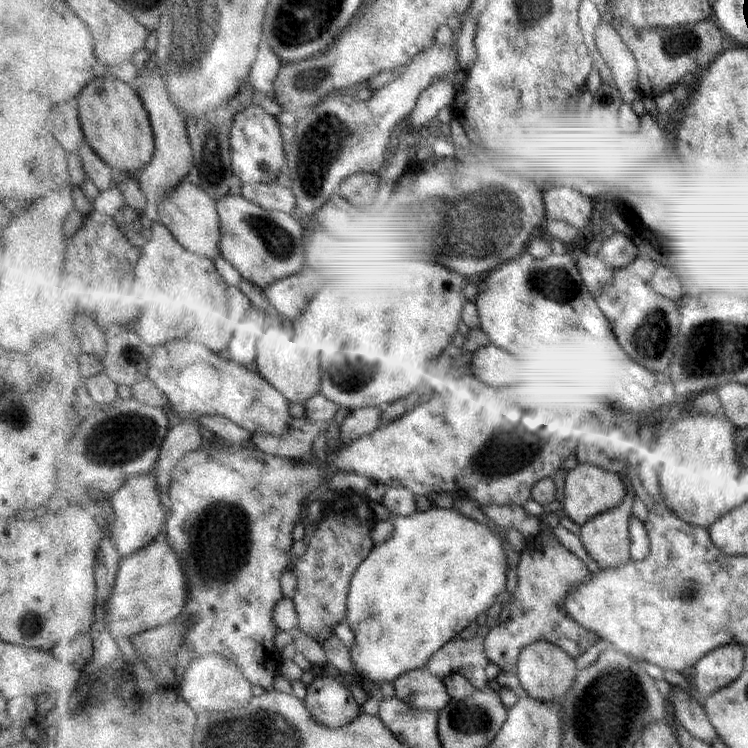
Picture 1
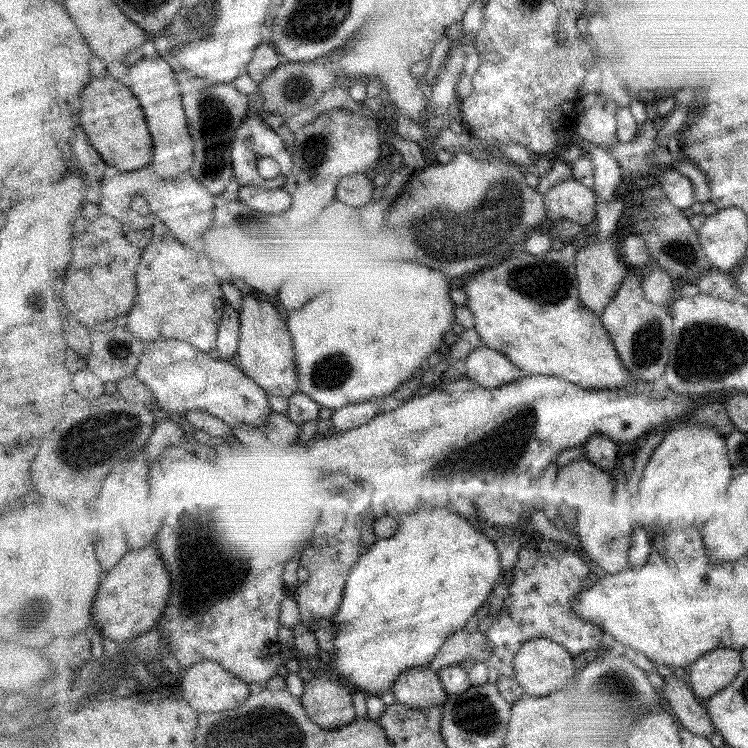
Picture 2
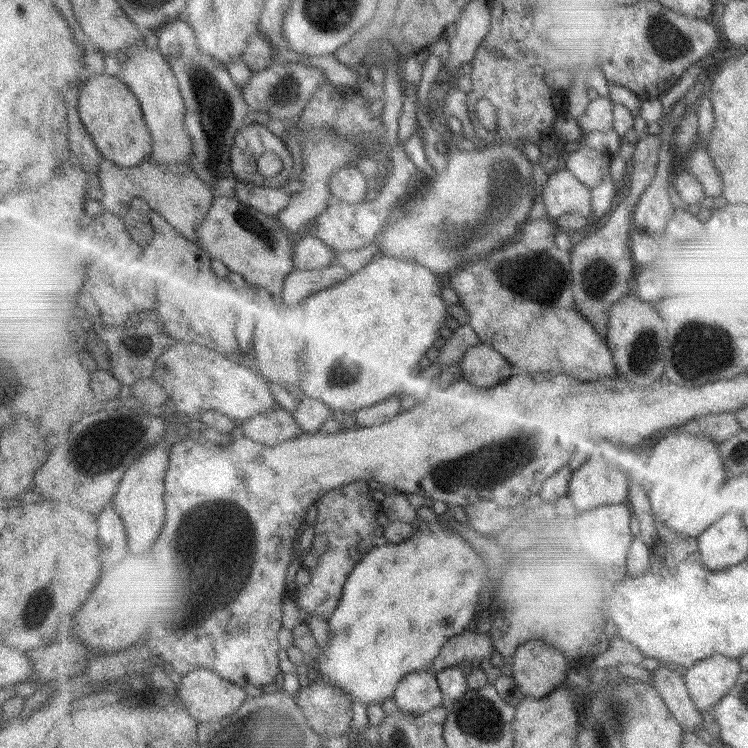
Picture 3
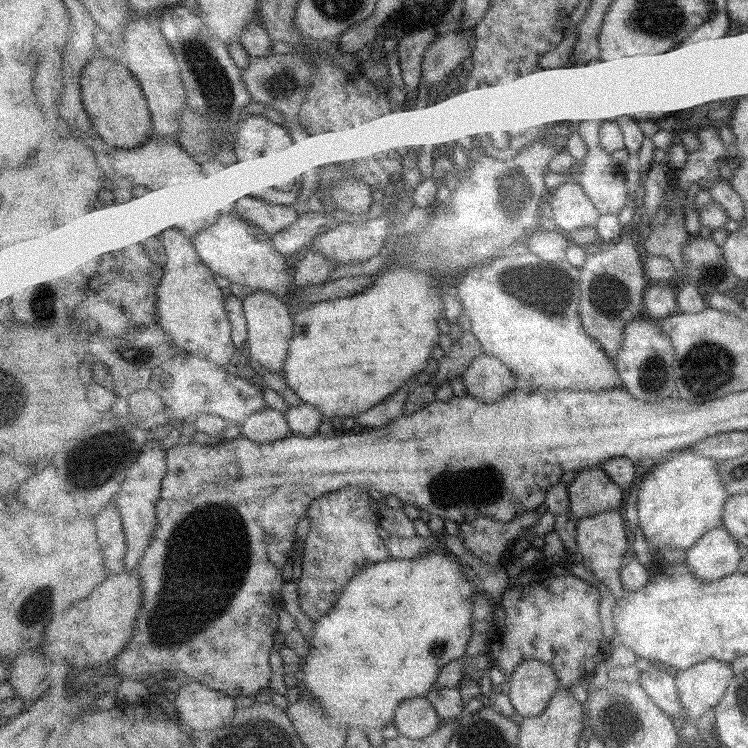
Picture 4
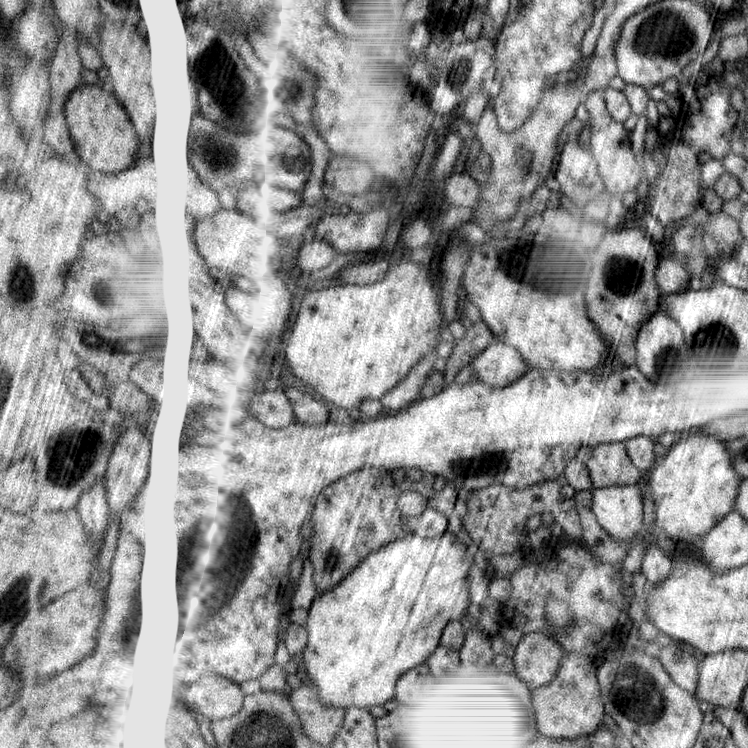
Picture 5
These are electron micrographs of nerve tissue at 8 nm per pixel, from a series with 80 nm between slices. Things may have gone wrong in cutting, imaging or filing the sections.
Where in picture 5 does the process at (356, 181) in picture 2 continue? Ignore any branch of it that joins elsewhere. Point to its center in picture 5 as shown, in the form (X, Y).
(347, 176)

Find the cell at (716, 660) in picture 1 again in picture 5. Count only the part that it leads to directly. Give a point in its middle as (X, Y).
(722, 679)

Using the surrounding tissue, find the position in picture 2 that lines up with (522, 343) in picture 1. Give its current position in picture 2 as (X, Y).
(523, 345)

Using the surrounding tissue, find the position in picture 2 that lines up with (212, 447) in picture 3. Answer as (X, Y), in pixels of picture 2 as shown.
(198, 444)

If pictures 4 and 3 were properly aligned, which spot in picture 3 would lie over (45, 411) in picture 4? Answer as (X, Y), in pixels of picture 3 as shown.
(47, 396)

